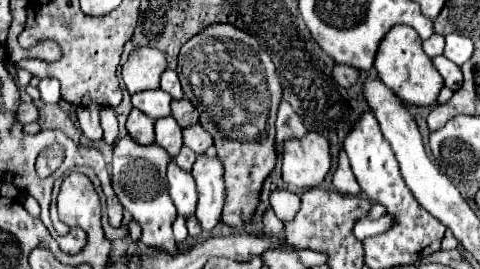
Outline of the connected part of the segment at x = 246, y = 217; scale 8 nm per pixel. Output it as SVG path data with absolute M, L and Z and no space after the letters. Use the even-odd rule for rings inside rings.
M212 24L212 28L206 28L204 32L192 36L192 40L184 44L178 56L176 72L180 76L186 98L200 112L200 124L214 138L218 158L224 166L226 204L224 204L222 222L228 226L244 226L250 222L252 212L258 204L264 178L272 172L276 164L274 122L276 122L276 108L282 100L282 88L276 76L276 68L270 56L260 48L256 38L252 38L246 32L240 32L240 28L232 28L232 24Z

